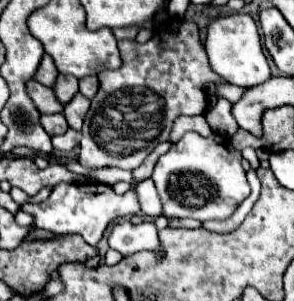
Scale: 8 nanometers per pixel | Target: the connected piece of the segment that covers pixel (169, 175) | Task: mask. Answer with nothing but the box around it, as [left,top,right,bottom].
[151,132,249,222]

